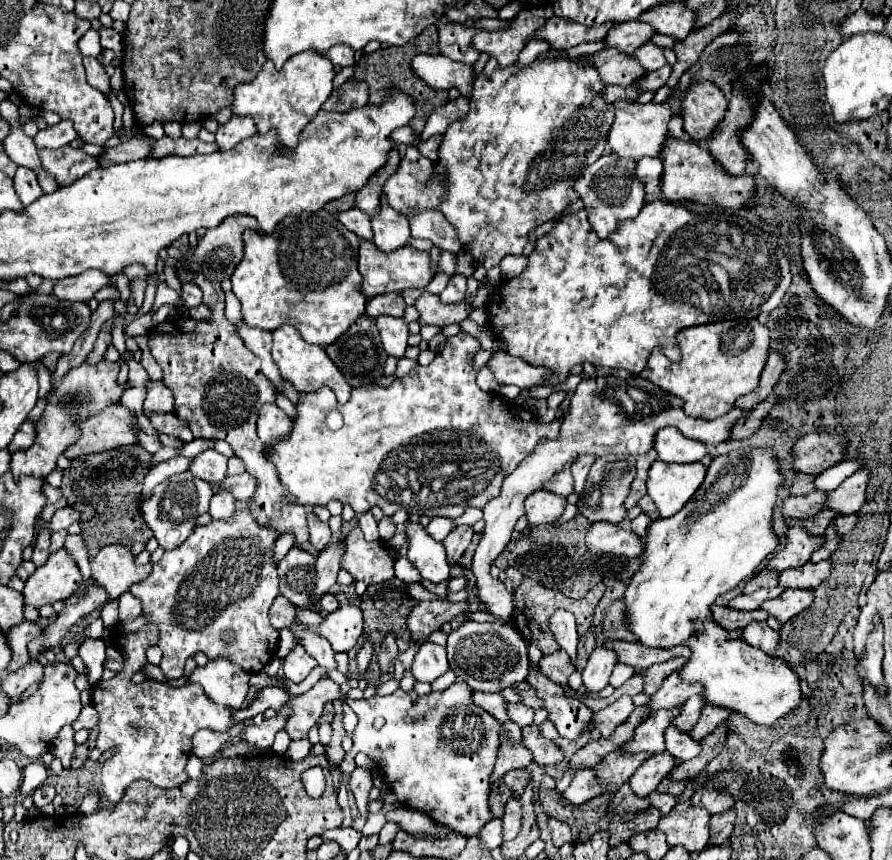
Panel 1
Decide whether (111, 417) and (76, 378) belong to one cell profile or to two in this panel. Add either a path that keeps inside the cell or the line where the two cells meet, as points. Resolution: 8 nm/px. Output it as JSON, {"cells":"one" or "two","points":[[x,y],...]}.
{"cells":"two","points":[[63,454],[79,440],[81,435],[79,423],[91,418],[91,415],[103,412],[107,407],[121,403]]}

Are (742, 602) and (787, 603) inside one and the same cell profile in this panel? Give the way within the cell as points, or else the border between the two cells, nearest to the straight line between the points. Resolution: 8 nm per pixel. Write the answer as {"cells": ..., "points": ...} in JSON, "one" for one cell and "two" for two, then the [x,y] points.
{"cells":"two","points":[[762,607],[762,604],[766,600],[778,598],[778,596],[781,596],[784,593],[785,589]]}

